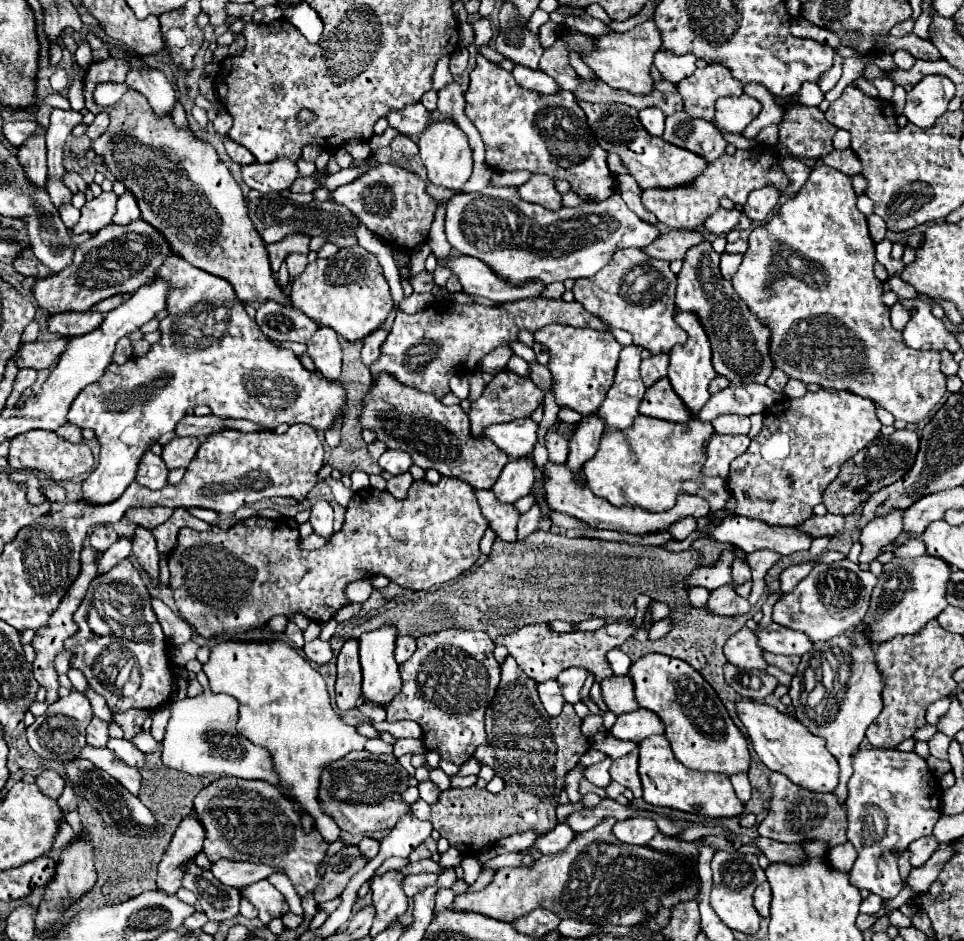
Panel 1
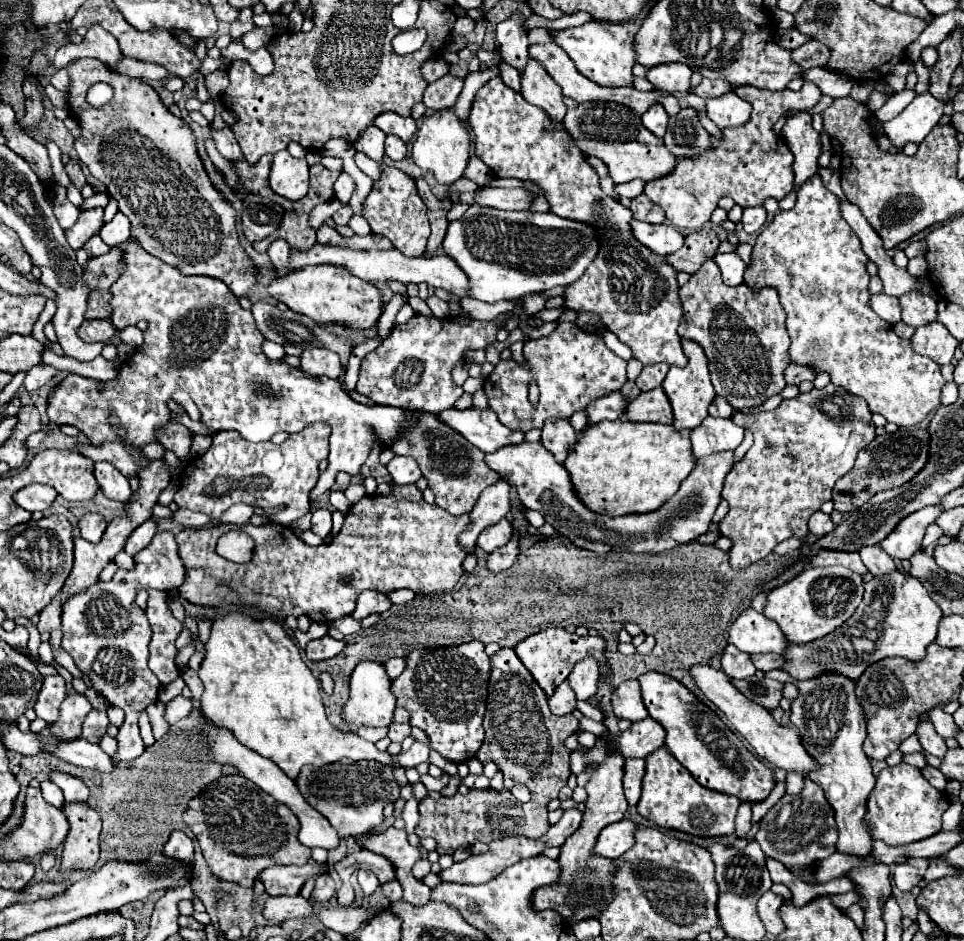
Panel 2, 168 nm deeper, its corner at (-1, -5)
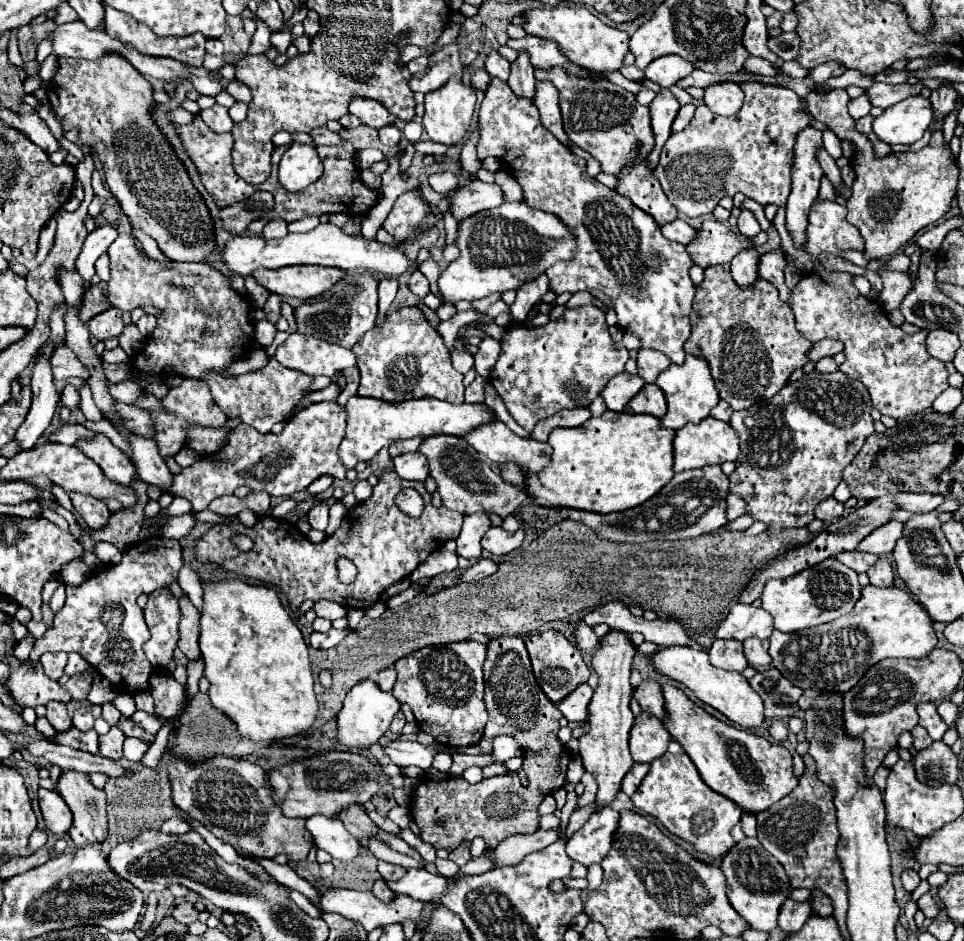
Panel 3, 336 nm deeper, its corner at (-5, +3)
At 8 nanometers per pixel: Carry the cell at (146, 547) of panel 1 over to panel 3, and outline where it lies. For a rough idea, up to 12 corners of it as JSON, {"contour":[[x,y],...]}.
{"contour":[[149,593],[143,613],[151,633],[143,651],[165,669],[179,639],[177,597]]}

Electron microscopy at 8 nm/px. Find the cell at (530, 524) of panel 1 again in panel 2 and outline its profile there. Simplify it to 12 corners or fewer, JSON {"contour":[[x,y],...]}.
{"contour":[[521,533],[509,545],[495,549],[487,565],[493,571],[507,569],[519,555]]}

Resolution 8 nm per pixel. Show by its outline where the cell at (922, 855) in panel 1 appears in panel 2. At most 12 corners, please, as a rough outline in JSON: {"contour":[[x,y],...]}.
{"contour":[[907,859],[893,867],[897,889],[919,885],[927,859]]}

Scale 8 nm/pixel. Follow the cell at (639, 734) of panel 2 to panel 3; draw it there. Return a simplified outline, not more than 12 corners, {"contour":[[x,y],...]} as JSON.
{"contour":[[635,717],[631,755],[653,763],[669,745],[669,731],[657,717]]}

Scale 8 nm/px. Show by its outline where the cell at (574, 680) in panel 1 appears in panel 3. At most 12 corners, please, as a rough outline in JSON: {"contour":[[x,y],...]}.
{"contour":[[577,623],[577,647],[593,651],[599,645],[597,635],[587,623]]}

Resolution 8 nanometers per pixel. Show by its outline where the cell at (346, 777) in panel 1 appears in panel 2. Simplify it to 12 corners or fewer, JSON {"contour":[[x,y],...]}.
{"contour":[[341,759],[305,767],[305,801],[341,839],[383,823],[401,797],[393,767]]}

